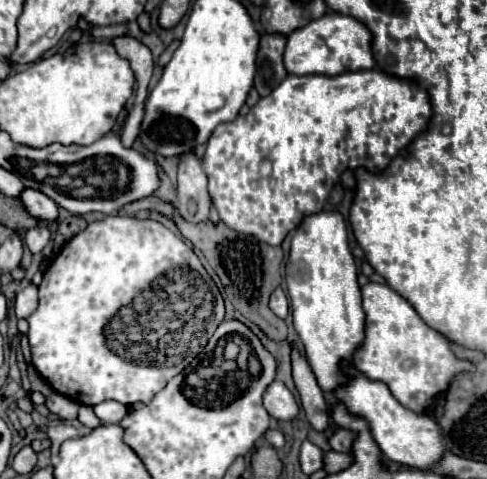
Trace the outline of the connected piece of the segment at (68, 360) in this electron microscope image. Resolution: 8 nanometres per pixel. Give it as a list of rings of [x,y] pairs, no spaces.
[[[108,215],[100,221],[90,223],[84,231],[74,235],[60,253],[50,261],[50,265],[44,271],[44,279],[40,283],[40,297],[38,297],[38,307],[36,311],[28,317],[28,339],[30,339],[30,349],[32,349],[32,365],[36,371],[42,375],[42,379],[58,393],[66,395],[68,399],[74,399],[80,405],[98,405],[102,401],[114,399],[122,405],[134,405],[134,403],[150,403],[150,399],[182,369],[186,363],[190,363],[208,343],[216,327],[224,319],[224,299],[202,267],[200,259],[196,253],[180,239],[176,237],[170,229],[166,229],[162,223],[152,221],[152,219],[136,219],[136,217],[120,217],[120,215]]]

